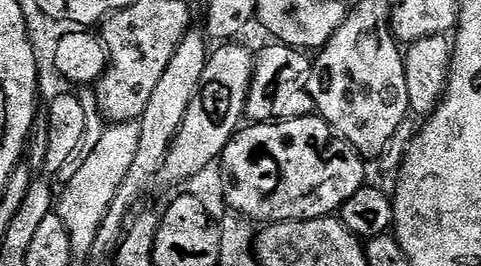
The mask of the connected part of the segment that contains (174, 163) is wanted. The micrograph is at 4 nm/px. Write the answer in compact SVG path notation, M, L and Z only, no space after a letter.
M224 43L213 48L208 55L206 71L202 71L200 90L194 95L182 127L161 166L158 177L162 181L188 181L196 177L208 164L215 162L232 141L232 136L245 120L244 108L248 102L248 88L252 86L253 50L240 43Z

